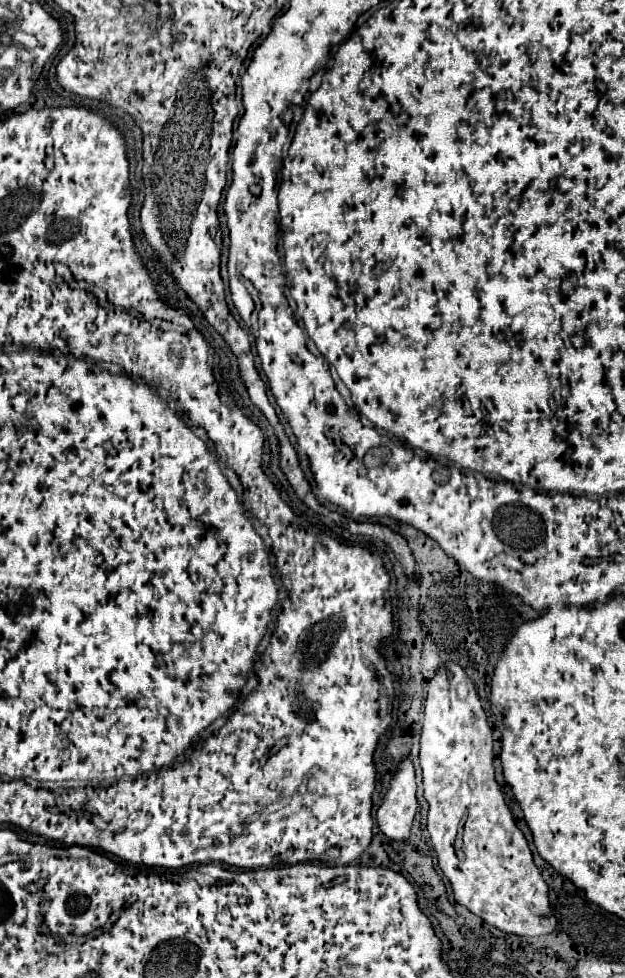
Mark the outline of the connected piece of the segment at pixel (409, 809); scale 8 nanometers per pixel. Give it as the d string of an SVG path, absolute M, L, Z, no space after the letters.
M401 761L381 807L377 809L379 829L393 841L407 841L417 813L415 771L411 761Z

